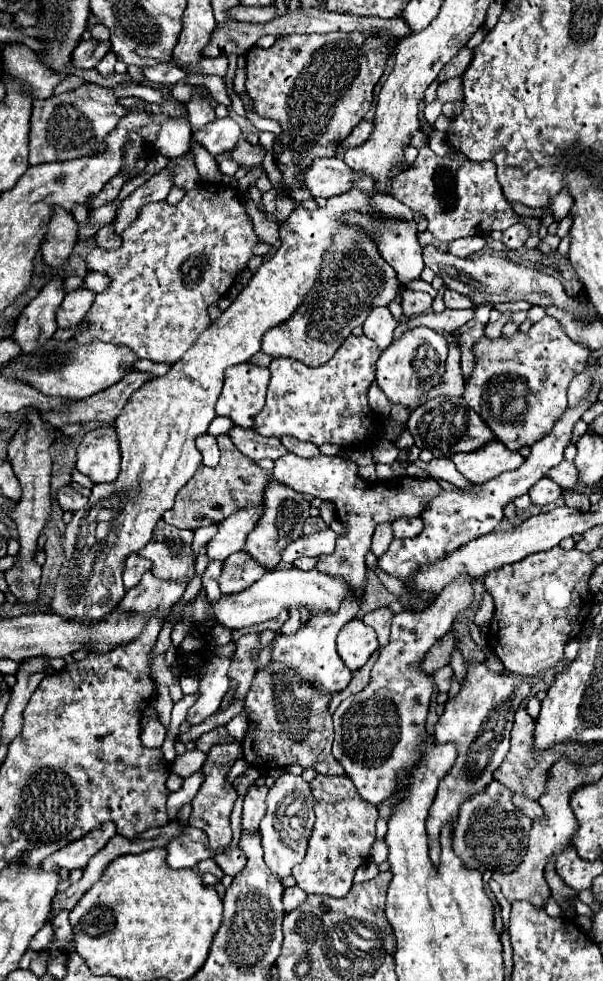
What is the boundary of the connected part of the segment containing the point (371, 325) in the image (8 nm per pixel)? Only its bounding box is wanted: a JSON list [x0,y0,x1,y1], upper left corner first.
[363,307,399,349]

